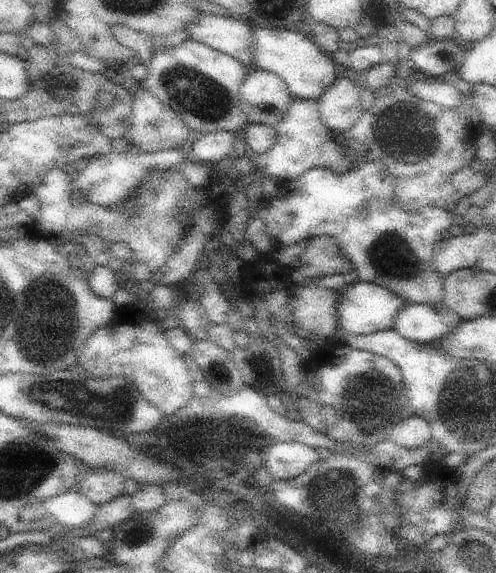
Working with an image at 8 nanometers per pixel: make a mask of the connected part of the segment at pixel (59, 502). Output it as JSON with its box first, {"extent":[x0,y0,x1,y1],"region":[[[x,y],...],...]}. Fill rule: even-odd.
{"extent":[44,490,100,528],"region":[[[76,490],[48,499],[44,507],[56,523],[72,528],[84,528],[97,516],[100,506]]]}

